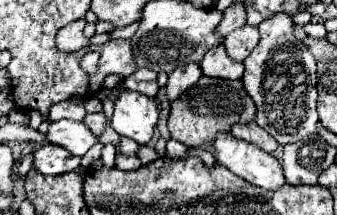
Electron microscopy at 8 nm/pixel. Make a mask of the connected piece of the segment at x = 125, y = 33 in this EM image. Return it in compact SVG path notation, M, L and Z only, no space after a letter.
M136 22L122 28L115 28L111 33L109 33L109 36L111 39L130 39L132 35L134 35L134 33L137 31L138 27L139 25Z

